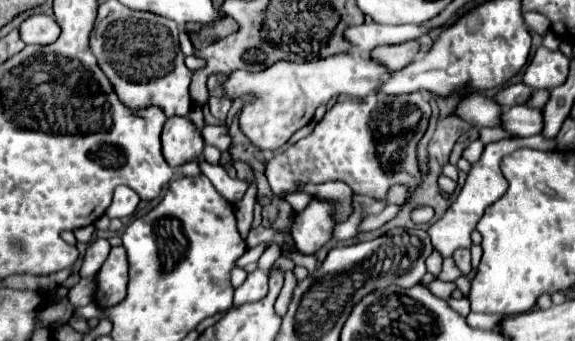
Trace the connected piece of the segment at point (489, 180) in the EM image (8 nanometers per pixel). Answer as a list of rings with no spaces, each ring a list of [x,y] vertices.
[[[538,134],[527,138],[504,138],[504,140],[500,140],[500,142],[486,144],[482,158],[480,158],[476,164],[472,164],[472,170],[468,172],[466,184],[464,184],[464,188],[460,190],[458,198],[452,202],[452,206],[448,208],[448,212],[428,228],[428,234],[430,234],[430,238],[432,238],[432,244],[436,246],[436,250],[438,250],[442,256],[452,256],[452,252],[454,252],[456,248],[470,248],[470,244],[472,244],[470,232],[476,228],[478,220],[482,218],[482,212],[484,212],[490,204],[494,204],[498,198],[502,198],[504,192],[506,192],[506,188],[508,188],[508,182],[506,182],[506,178],[502,176],[502,170],[500,170],[502,158],[508,156],[508,154],[512,154],[514,150],[520,150],[520,148],[550,151],[556,148],[556,142],[554,139],[548,140],[541,136],[541,134]]]

